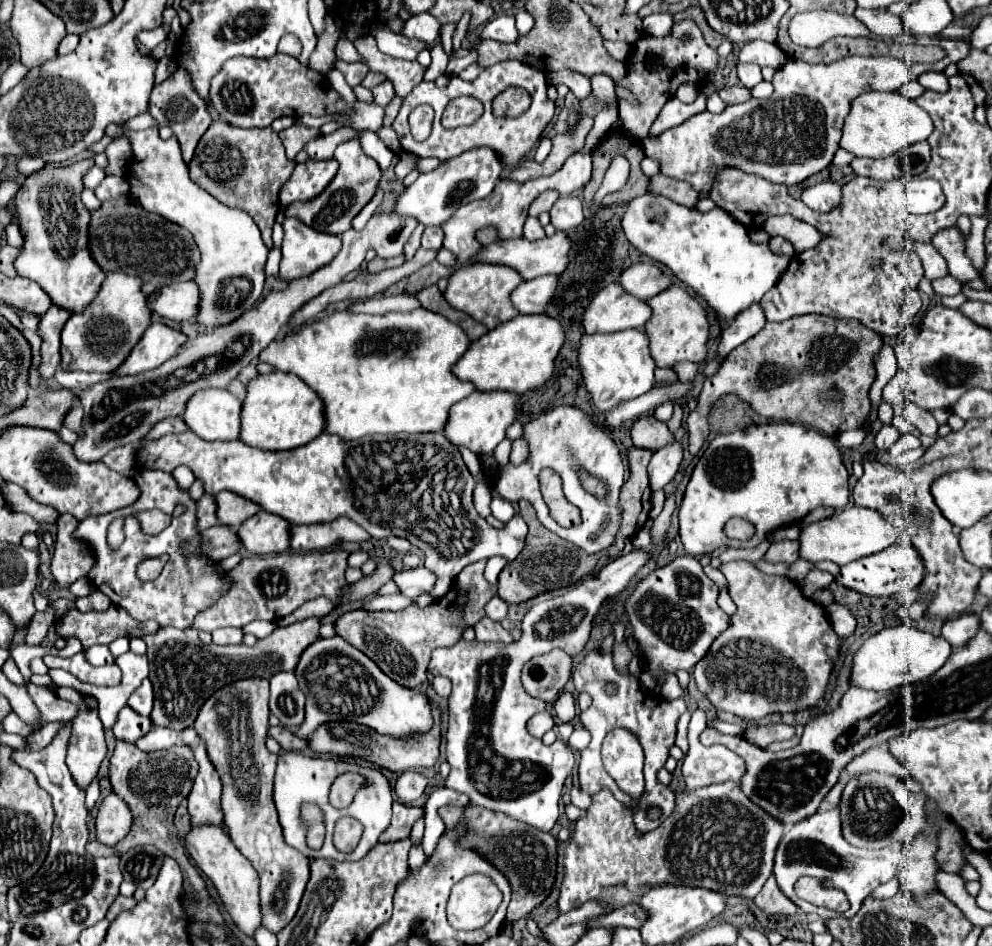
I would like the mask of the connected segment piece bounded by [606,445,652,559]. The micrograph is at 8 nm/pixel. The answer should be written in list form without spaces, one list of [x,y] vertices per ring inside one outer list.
[[[628,447],[626,449],[626,459],[630,465],[630,477],[622,487],[620,495],[620,505],[622,505],[622,523],[624,531],[618,533],[616,543],[606,551],[610,559],[618,557],[624,549],[624,543],[630,541],[640,527],[648,521],[648,511],[650,511],[650,479],[648,479],[648,459],[652,451],[640,449],[640,447]]]

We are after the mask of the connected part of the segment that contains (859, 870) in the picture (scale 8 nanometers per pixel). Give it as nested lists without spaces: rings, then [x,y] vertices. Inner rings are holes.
[[[834,807],[828,811],[816,811],[814,815],[798,821],[788,833],[784,833],[784,837],[776,849],[776,857],[774,857],[774,877],[776,877],[780,891],[792,903],[796,903],[802,911],[818,913],[824,919],[840,917],[842,913],[830,911],[826,907],[816,907],[808,901],[798,899],[794,893],[796,879],[800,875],[812,875],[828,889],[842,889],[850,901],[848,917],[852,917],[860,909],[862,901],[878,885],[890,881],[896,875],[896,869],[902,863],[902,855],[904,855],[904,851],[898,845],[892,845],[892,847],[886,847],[880,851],[870,851],[870,849],[858,849],[858,847],[852,847],[850,843],[846,843],[842,837],[842,831],[840,831],[840,811],[838,811],[838,807]]]

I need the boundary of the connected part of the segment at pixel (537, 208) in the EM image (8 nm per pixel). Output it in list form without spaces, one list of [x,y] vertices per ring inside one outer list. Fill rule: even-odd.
[[[544,191],[538,199],[534,199],[534,203],[530,205],[530,211],[528,211],[528,215],[532,215],[532,217],[536,217],[536,215],[540,215],[542,211],[550,211],[550,207],[558,201],[558,191]]]

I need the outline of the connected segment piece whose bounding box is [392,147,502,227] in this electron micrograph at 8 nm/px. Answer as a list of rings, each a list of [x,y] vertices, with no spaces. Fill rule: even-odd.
[[[480,147],[480,149],[466,151],[454,159],[440,163],[438,169],[434,169],[430,173],[422,173],[410,187],[406,187],[396,197],[392,211],[396,215],[414,217],[424,227],[446,223],[446,219],[450,219],[458,207],[490,195],[490,191],[494,189],[494,185],[500,177],[500,171],[502,171],[500,159],[492,149]]]

